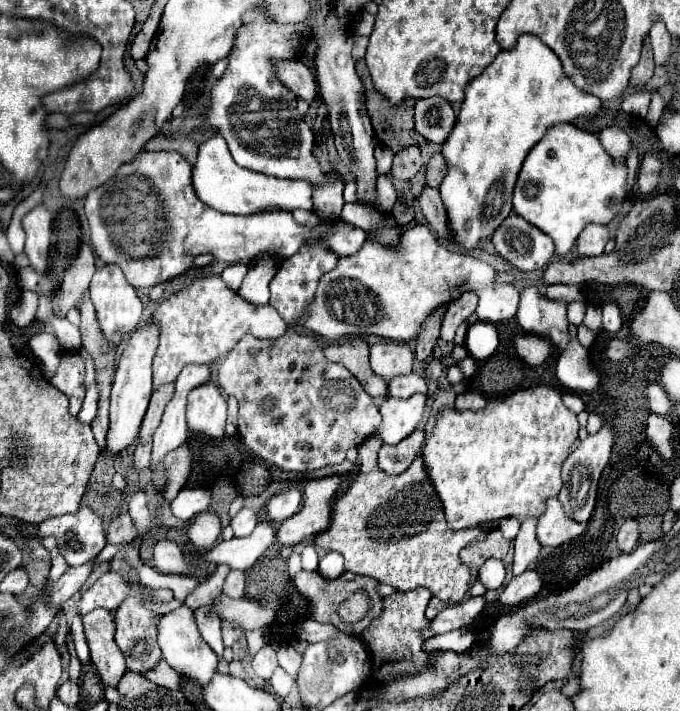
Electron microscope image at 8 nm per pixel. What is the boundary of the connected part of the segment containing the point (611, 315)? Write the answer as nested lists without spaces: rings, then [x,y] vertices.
[[[606,304],[604,306],[604,316],[602,316],[602,328],[608,332],[618,332],[622,326],[622,316],[620,308],[616,304]]]

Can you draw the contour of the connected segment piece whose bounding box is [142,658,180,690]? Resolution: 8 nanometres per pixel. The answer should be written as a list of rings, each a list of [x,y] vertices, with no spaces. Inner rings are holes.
[[[162,658],[158,664],[156,664],[156,668],[142,672],[142,676],[144,676],[144,678],[148,678],[150,682],[160,684],[160,686],[170,688],[170,690],[178,690],[178,686],[180,686],[178,674],[176,674],[176,672],[174,672],[174,670],[168,666],[168,662],[166,662],[164,658]]]

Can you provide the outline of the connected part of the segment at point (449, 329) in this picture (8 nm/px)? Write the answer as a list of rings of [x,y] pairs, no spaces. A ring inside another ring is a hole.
[[[462,294],[460,300],[448,304],[442,330],[440,330],[440,338],[446,342],[452,342],[456,328],[474,312],[474,308],[476,308],[476,294]]]

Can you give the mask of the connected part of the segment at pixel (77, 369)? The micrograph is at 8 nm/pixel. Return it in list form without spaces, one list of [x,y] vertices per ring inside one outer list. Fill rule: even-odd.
[[[66,352],[60,360],[58,370],[50,378],[50,384],[64,392],[70,400],[70,414],[78,416],[86,394],[84,386],[84,358],[78,352]]]

